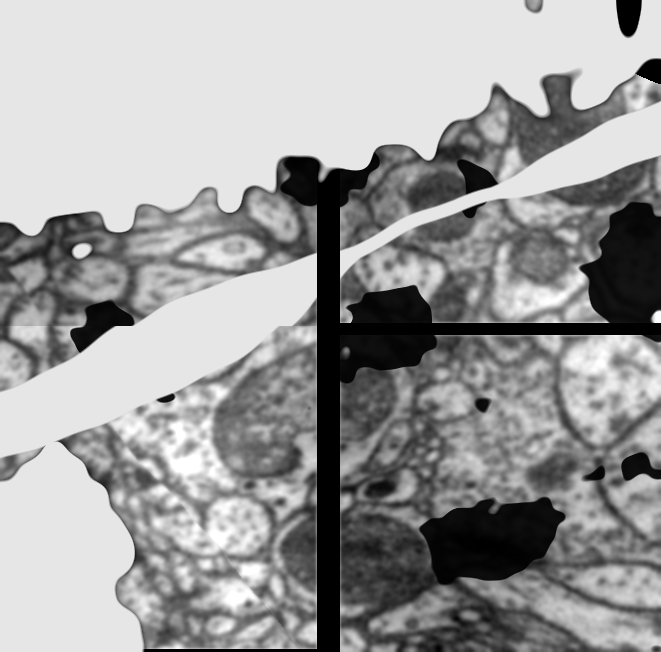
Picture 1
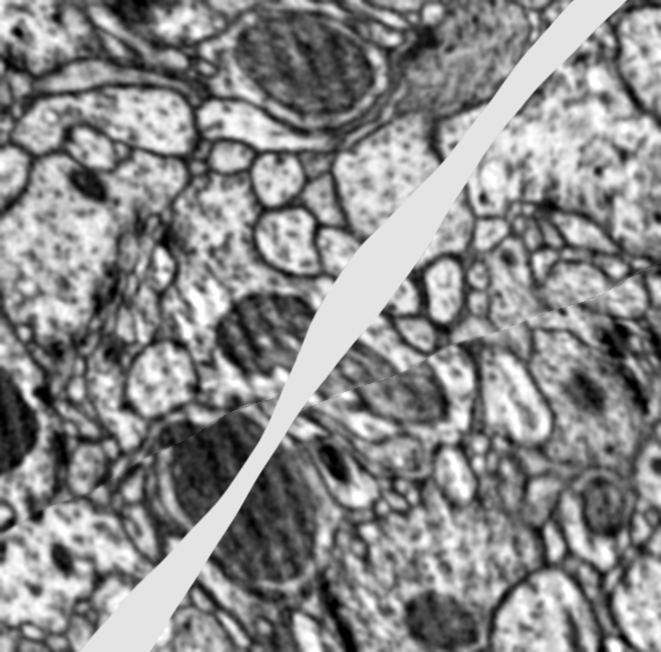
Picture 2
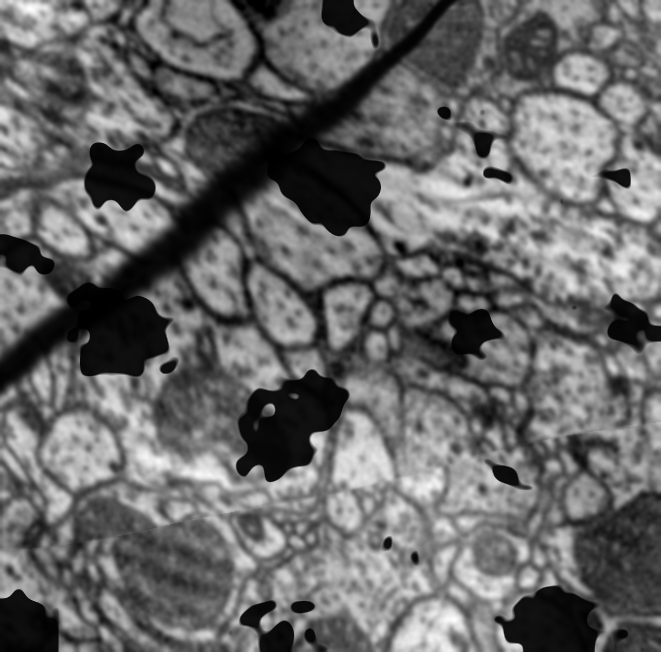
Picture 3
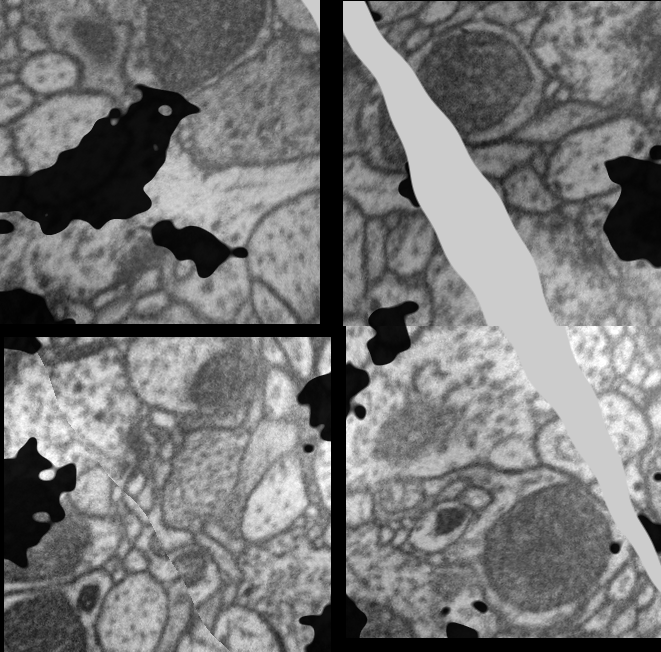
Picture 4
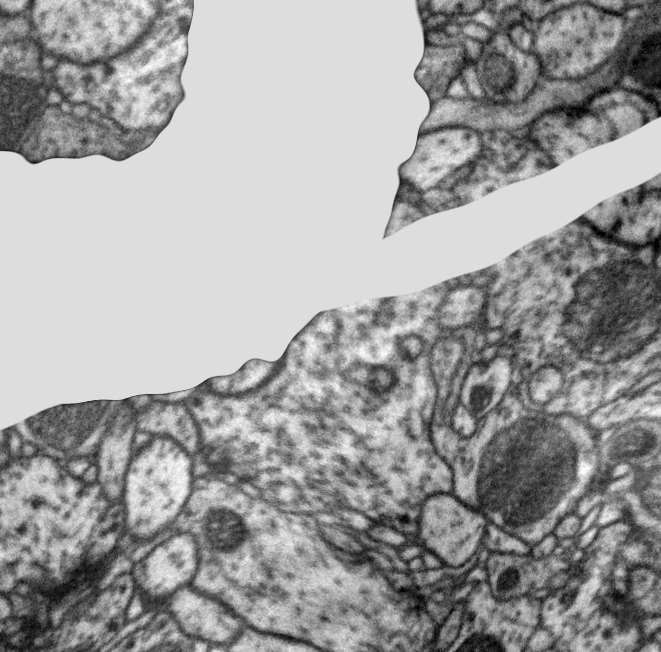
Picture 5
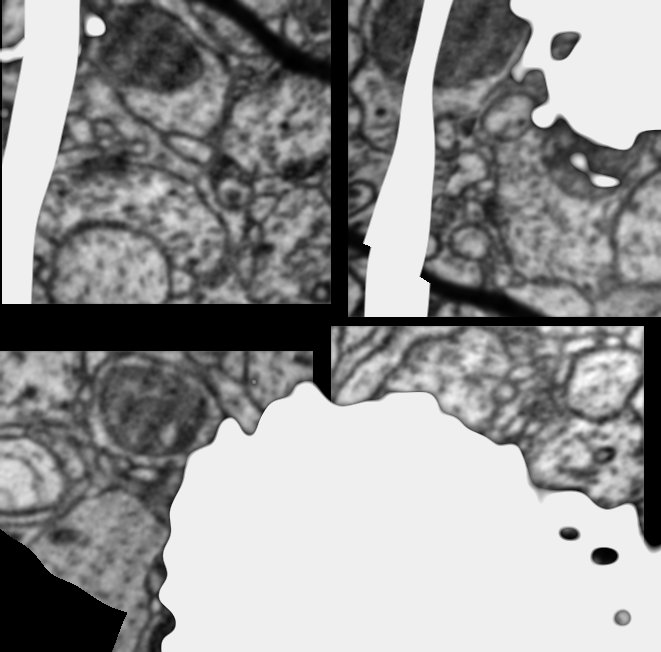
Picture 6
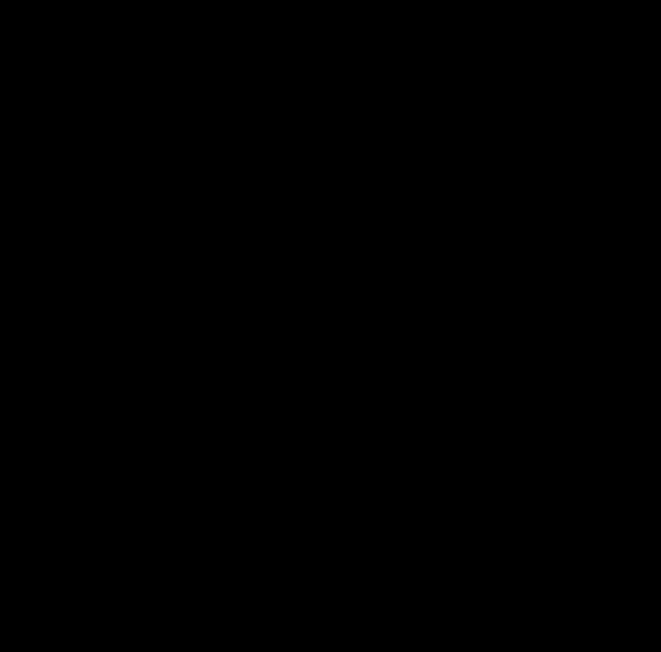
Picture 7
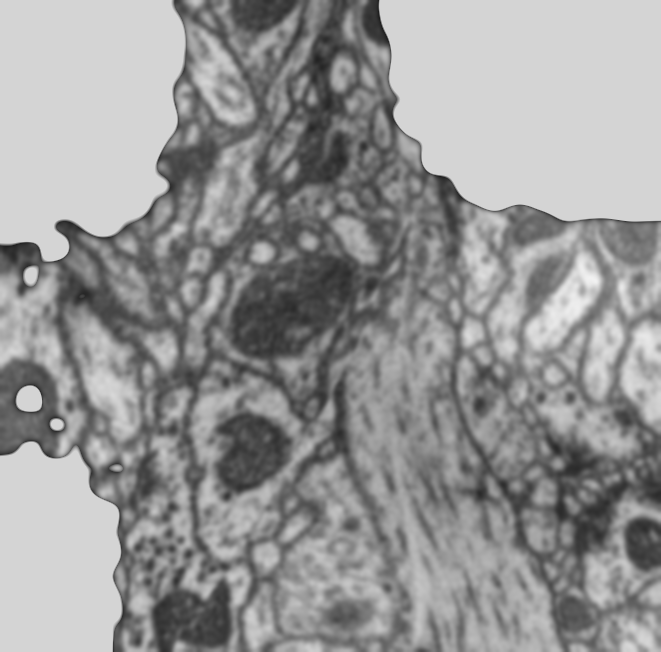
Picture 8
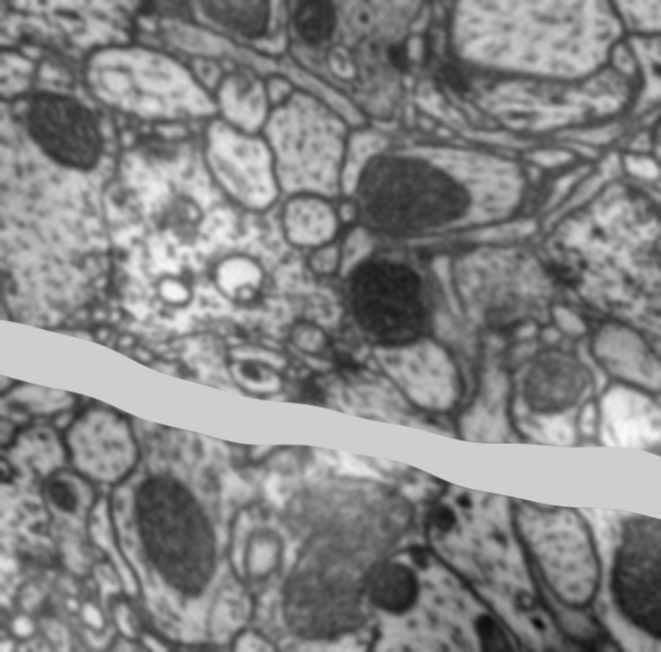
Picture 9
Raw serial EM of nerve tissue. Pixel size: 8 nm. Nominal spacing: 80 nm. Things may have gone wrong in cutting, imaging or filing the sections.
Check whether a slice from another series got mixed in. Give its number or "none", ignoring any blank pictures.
8

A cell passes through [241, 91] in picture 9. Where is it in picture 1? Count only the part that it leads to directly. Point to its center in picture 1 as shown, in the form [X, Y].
[96, 278]

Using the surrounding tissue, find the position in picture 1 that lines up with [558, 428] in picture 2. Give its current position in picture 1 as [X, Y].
[454, 256]

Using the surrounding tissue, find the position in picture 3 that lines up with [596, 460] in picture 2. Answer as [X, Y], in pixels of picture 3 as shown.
[485, 518]

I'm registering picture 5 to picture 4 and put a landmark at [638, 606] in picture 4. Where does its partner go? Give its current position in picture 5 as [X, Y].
[589, 531]

